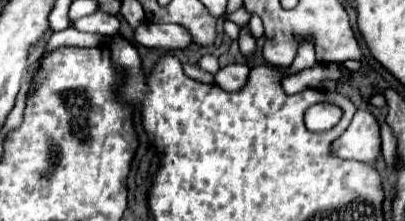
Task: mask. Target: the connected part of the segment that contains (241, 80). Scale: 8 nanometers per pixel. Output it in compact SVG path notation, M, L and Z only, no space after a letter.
M247 64L227 65L214 75L214 83L224 91L240 91L248 81L248 73L250 73L250 67Z

